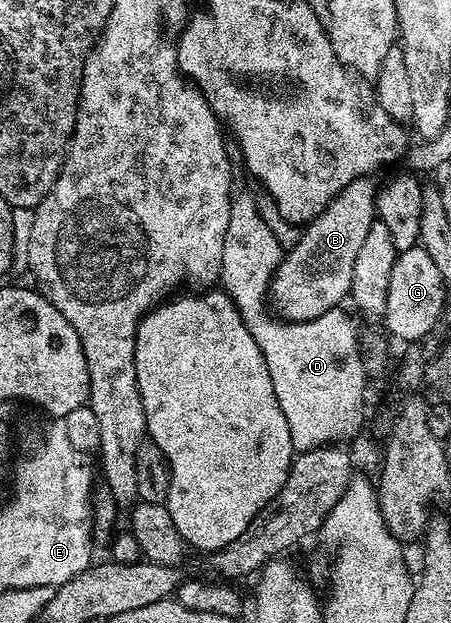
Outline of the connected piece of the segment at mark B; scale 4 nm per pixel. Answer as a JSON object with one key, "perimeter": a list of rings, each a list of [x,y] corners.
{"perimeter":[[[361,174],[337,193],[336,197],[327,206],[303,225],[300,241],[292,249],[283,253],[280,265],[272,276],[270,285],[270,304],[275,315],[281,320],[289,322],[306,322],[326,314],[332,308],[338,308],[349,299],[354,278],[354,262],[358,259],[358,249],[362,247],[366,234],[370,234],[372,221],[377,219],[376,198],[378,184]]]}

